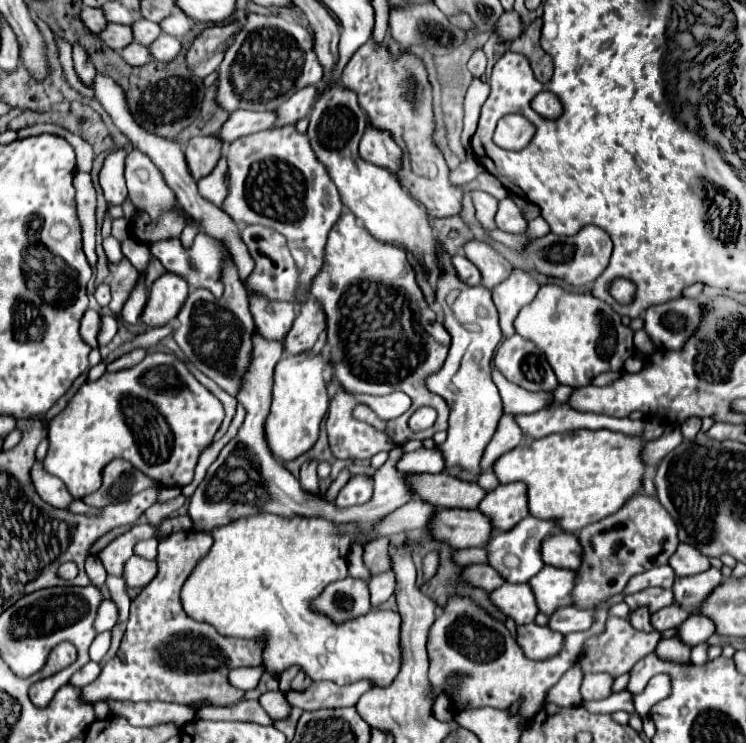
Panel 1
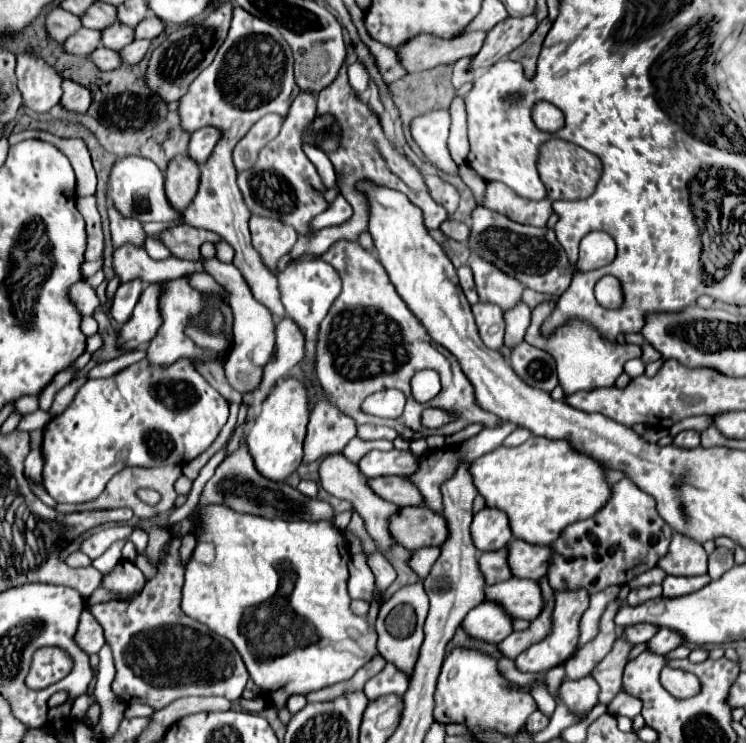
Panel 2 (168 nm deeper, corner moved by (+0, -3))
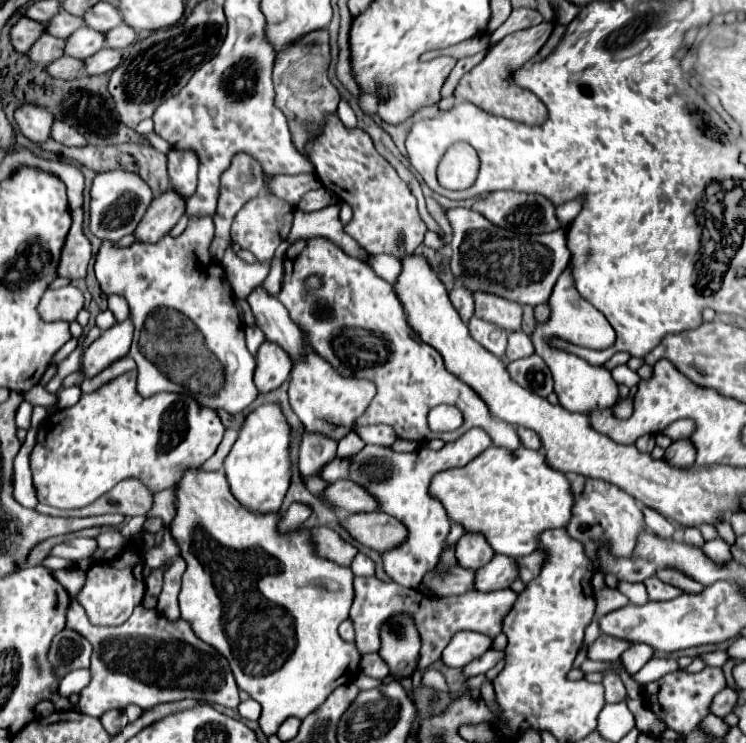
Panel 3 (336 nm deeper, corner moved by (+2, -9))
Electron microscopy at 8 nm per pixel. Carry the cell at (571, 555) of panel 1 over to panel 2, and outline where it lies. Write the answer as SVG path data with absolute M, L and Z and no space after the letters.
M510 539L506 545L506 561L512 577L520 579L540 579L544 577L544 569L548 567L548 557L552 557L550 547L528 545L524 541Z

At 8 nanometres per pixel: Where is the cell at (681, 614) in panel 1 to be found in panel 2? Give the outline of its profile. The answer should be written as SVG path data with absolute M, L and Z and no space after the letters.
M640 623L640 625L632 625L632 627L624 629L624 631L622 631L622 637L624 637L630 645L638 645L638 643L646 643L648 637L652 637L656 631L658 631L658 629L656 629L654 625L644 625L644 623Z

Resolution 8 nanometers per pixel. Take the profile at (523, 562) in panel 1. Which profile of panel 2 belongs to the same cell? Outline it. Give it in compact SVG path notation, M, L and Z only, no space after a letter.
M504 549L500 553L480 553L478 565L486 585L494 585L512 577L512 573L508 573L508 563L504 561Z

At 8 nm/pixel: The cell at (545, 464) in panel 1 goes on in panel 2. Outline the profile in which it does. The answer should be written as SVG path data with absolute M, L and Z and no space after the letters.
M532 435L518 447L498 447L470 463L468 473L484 497L486 507L500 509L508 515L512 535L532 545L550 545L564 525L592 517L608 499L610 485L604 479L606 469L574 451L566 441L550 441Z

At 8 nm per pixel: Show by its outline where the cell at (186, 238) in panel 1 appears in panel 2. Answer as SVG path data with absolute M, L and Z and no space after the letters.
M198 273L198 275L188 275L190 277L190 283L192 283L192 287L196 287L196 289L200 289L200 291L214 291L216 293L216 289L220 287L208 273Z

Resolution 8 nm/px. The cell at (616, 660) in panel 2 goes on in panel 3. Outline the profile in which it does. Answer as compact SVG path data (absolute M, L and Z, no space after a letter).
M604 671L602 685L604 685L604 691L606 691L606 695L604 695L606 703L620 703L620 701L626 699L626 687L614 671Z

